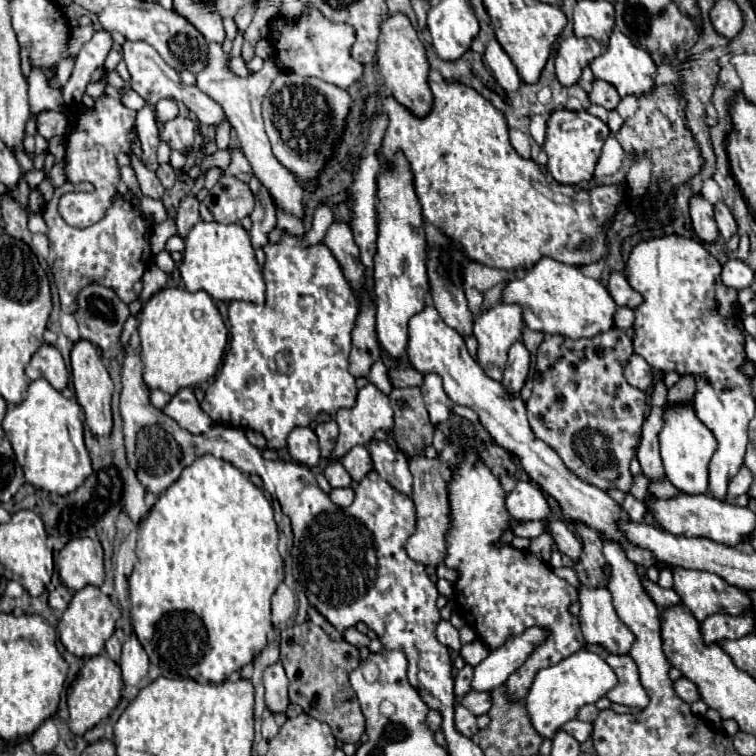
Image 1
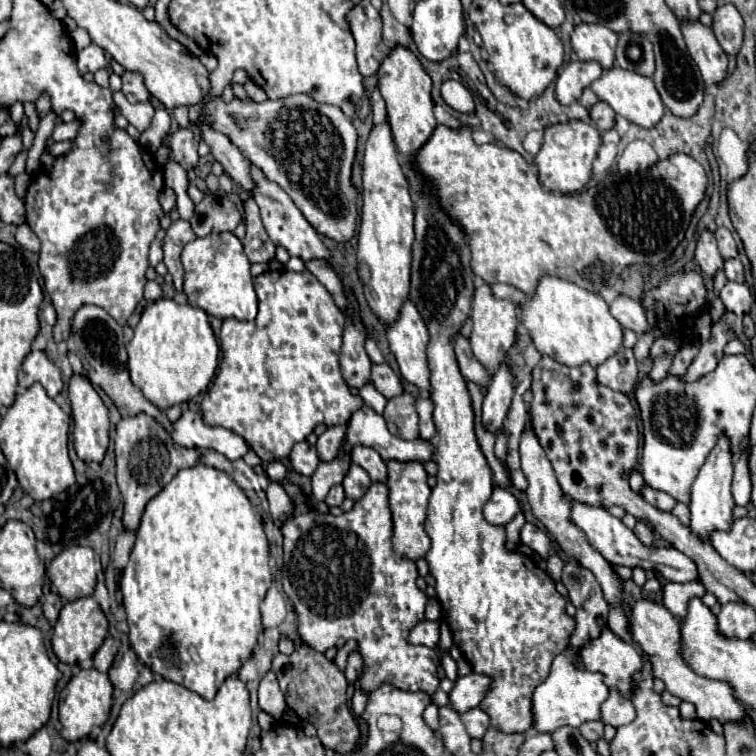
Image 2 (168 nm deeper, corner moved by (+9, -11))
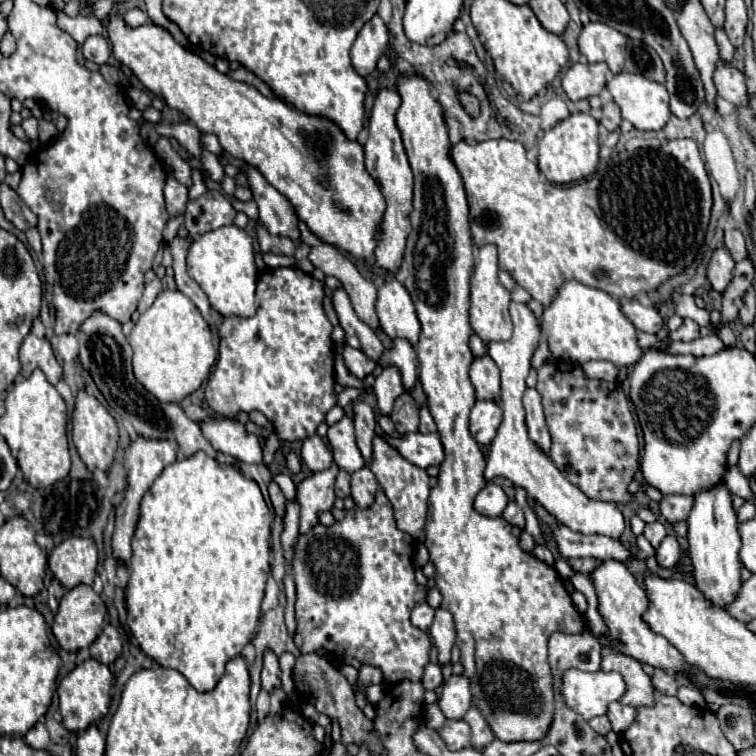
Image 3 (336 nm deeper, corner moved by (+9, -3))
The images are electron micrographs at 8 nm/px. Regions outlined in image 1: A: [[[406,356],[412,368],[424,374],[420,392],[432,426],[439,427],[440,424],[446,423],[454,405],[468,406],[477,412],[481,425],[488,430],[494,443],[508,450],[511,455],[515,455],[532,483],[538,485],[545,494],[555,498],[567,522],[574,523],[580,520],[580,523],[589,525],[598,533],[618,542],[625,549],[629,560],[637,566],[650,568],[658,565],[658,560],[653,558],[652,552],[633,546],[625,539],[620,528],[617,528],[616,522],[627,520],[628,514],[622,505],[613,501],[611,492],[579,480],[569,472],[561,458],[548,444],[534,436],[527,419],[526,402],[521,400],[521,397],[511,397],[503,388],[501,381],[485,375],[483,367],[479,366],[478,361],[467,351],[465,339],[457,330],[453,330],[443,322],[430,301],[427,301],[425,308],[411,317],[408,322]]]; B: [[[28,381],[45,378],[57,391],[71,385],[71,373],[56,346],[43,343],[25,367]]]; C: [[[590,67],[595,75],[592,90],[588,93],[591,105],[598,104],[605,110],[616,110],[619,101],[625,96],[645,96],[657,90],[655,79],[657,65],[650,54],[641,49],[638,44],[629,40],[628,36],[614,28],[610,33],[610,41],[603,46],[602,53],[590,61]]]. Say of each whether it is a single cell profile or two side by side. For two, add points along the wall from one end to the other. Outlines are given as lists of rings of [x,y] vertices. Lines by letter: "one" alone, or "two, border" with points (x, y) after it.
A: two, border (424, 375), (429, 372), (435, 373), (441, 379), (444, 392), (454, 404)
B: one
C: two, border (596, 79), (603, 79), (609, 83), (621, 97)

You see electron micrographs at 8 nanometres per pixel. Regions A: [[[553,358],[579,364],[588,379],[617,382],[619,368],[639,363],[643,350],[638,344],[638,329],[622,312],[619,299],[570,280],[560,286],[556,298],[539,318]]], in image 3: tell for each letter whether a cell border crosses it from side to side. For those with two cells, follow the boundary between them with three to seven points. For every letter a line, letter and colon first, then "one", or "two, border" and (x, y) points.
A: two, border (579, 364), (586, 360), (603, 359), (611, 362), (618, 368)

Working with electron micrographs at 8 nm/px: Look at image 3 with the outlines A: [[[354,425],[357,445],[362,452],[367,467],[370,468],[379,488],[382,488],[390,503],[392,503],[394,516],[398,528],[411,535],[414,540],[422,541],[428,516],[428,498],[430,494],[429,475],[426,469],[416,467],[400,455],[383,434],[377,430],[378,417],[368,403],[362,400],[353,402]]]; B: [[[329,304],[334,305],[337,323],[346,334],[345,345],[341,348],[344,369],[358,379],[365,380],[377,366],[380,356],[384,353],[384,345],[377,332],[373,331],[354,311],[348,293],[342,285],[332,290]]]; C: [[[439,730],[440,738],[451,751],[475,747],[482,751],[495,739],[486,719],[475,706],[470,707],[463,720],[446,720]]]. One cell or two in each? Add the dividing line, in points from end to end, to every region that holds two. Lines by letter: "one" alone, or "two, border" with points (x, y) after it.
A: two, border (378, 431), (371, 439), (371, 455), (368, 462)
B: two, border (345, 345), (347, 344), (361, 350), (376, 362)
C: two, border (463, 719), (470, 729), (471, 745)

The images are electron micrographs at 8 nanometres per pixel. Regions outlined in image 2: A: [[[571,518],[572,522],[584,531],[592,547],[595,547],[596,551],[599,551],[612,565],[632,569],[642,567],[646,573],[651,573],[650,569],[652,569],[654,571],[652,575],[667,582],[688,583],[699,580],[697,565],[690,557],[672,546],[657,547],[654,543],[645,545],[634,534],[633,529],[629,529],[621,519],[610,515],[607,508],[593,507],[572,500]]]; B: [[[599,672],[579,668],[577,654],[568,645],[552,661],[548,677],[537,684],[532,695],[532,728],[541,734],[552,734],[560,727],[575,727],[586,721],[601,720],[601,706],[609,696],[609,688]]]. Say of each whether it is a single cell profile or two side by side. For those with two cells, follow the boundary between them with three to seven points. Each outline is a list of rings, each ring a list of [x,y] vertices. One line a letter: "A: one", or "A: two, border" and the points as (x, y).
A: one
B: one

